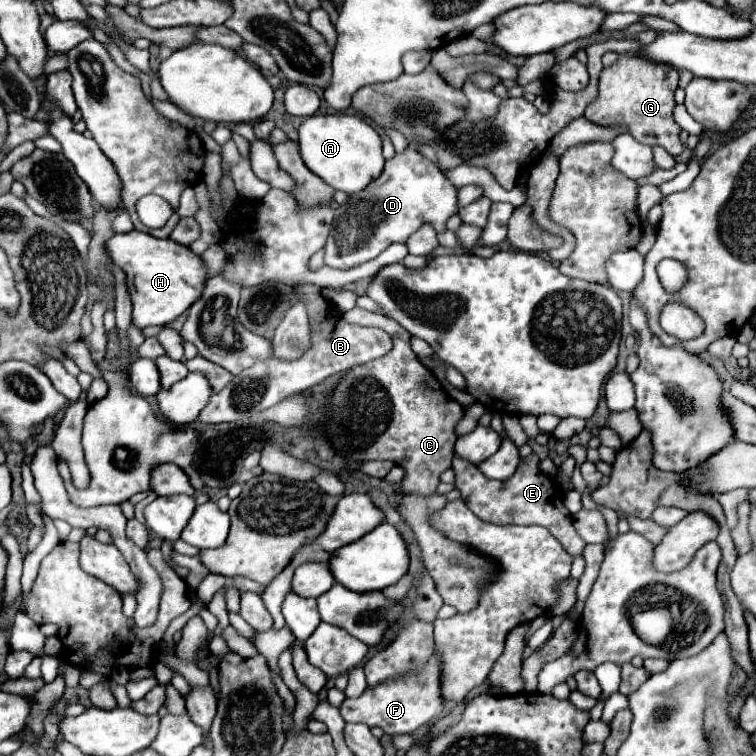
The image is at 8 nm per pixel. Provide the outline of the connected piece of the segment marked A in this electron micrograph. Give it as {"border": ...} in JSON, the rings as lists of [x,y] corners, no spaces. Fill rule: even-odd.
{"border":[[[329,114],[329,116],[309,116],[299,128],[301,158],[305,166],[323,178],[335,190],[347,194],[361,192],[383,172],[385,158],[381,154],[381,136],[365,120],[349,114]]]}

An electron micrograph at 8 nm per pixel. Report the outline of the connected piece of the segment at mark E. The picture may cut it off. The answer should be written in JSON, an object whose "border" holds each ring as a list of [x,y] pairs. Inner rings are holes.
{"border":[[[529,454],[527,458],[521,458],[521,464],[517,466],[515,474],[507,482],[489,480],[479,472],[477,466],[471,466],[465,458],[455,456],[453,458],[455,468],[455,488],[461,490],[461,498],[467,502],[471,512],[479,516],[485,522],[491,524],[531,524],[531,522],[519,522],[519,520],[533,520],[533,524],[545,526],[571,554],[577,556],[583,552],[585,542],[573,528],[573,516],[563,504],[563,490],[555,490],[555,480],[541,472],[537,454]]]}

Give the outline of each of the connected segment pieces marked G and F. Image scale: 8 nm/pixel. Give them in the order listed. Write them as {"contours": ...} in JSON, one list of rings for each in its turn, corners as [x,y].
{"contours":[[[[621,54],[619,60],[603,68],[599,78],[599,98],[585,110],[585,116],[603,126],[627,124],[633,138],[647,146],[663,146],[671,156],[679,156],[685,146],[679,140],[679,124],[673,120],[673,92],[679,82],[679,70],[671,70],[671,66],[655,66],[655,62],[647,62],[643,58],[635,58],[635,54]]],[[[433,656],[419,674],[397,680],[385,680],[375,688],[367,688],[359,698],[347,698],[339,710],[345,722],[361,722],[369,728],[379,726],[389,736],[417,732],[419,726],[433,722],[443,710],[437,656]]]]}

